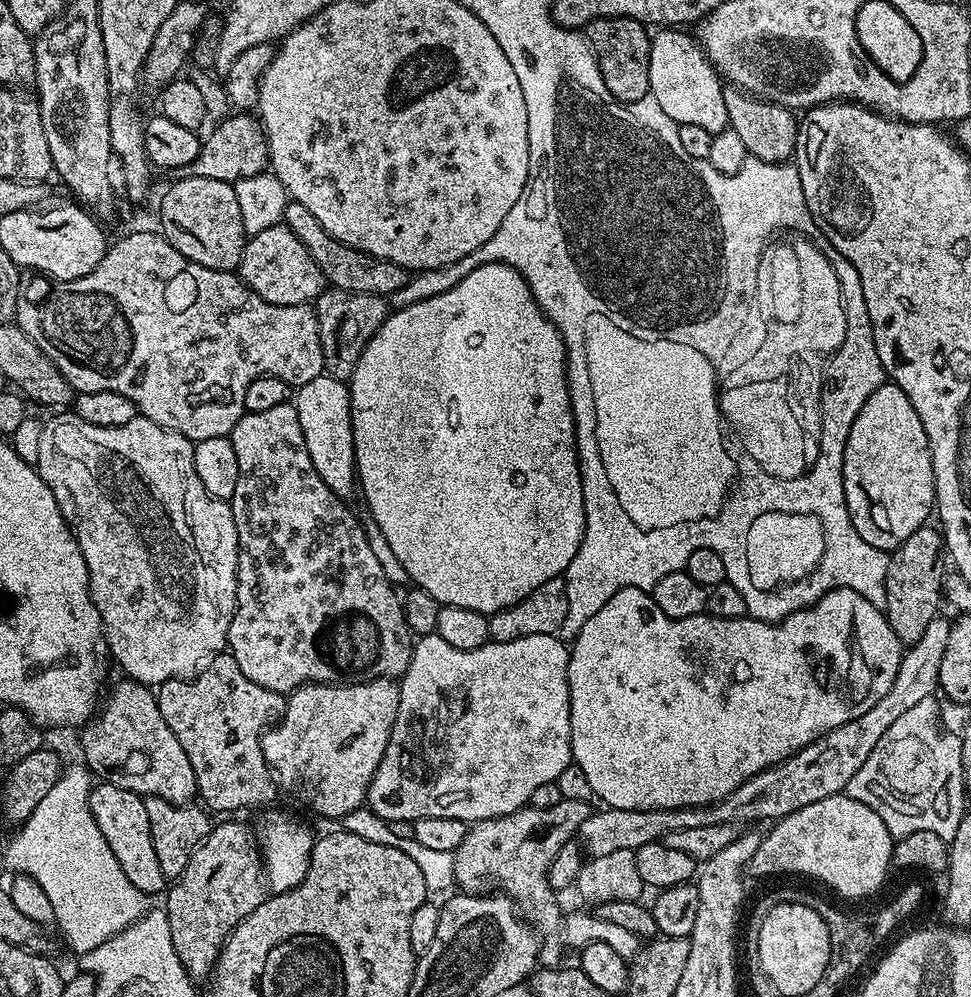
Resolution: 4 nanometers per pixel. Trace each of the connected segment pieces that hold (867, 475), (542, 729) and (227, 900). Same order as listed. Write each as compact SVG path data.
M885 382L878 390L874 390L874 394L870 394L870 398L866 398L866 402L862 402L862 410L858 410L858 418L854 418L854 422L850 426L850 434L846 438L844 447L844 493L846 494L848 513L854 522L854 530L858 530L858 534L862 534L863 540L870 542L870 546L889 554L902 542L906 542L906 538L910 538L910 534L914 534L914 530L925 527L929 523L928 515L931 512L933 515L936 508L936 475L932 465L930 442L926 438L926 430L922 430L922 418L918 418L918 410L914 410L910 398L906 398L906 394L902 394L900 387L894 383Z
M435 634L419 637L415 641L410 658L410 666L404 671L400 685L400 705L396 721L386 746L386 754L368 784L367 807L374 815L387 822L408 820L415 822L423 816L434 818L458 818L475 822L493 820L506 814L514 814L531 801L538 786L555 784L556 779L572 763L572 743L570 742L570 686L568 685L568 654L570 648L559 635L530 634L530 638L518 638L514 642L486 643L478 650L454 650L447 642Z
M228 818L225 824L217 823L211 834L198 845L190 862L186 862L186 870L167 889L168 921L170 922L170 942L174 942L174 950L182 962L185 972L193 981L211 977L212 968L220 959L220 951L226 947L228 936L235 932L236 925L245 920L266 899L265 869L262 867L262 849L257 841L257 833L239 824L236 818Z

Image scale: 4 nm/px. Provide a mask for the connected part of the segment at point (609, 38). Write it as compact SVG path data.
M607 16L587 25L586 35L606 82L606 90L619 104L633 104L650 93L650 32L645 25L630 18Z

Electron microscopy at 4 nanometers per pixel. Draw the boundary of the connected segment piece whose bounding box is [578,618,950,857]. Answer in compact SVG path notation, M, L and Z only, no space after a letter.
M943 618L932 620L930 626L926 626L926 631L922 633L922 638L907 645L906 651L900 657L898 674L890 690L886 690L886 694L882 694L882 698L878 698L878 702L874 702L874 706L870 706L866 714L830 730L825 736L807 744L800 752L793 754L781 764L775 764L765 772L754 774L749 780L742 782L742 786L726 794L726 798L722 798L717 804L674 810L618 810L605 807L603 810L593 811L592 816L586 818L586 822L582 822L578 833L583 851L589 857L614 854L617 850L636 853L639 848L650 842L663 841L664 836L670 834L670 830L718 826L718 822L733 824L745 822L744 820L775 822L794 814L794 810L802 810L802 806L822 802L822 798L841 795L847 789L850 778L854 778L854 774L862 770L862 762L870 758L870 750L878 746L882 734L886 734L886 730L890 730L890 726L894 726L894 722L898 722L898 718L902 718L906 710L918 706L922 698L937 691L940 683L938 670L942 666L942 654L946 652L946 638L950 638L949 621Z

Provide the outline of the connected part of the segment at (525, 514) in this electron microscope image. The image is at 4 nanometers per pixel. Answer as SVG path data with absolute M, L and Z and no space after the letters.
M483 264L475 268L470 274L456 284L450 290L442 294L434 294L434 298L426 298L422 302L414 302L405 308L395 309L384 320L384 325L370 338L370 342L365 346L364 353L360 355L360 360L356 364L356 369L350 381L351 400L352 400L352 428L353 428L353 454L356 459L356 476L358 477L358 488L364 491L364 500L368 503L367 515L378 522L378 530L386 534L386 542L390 542L390 550L394 550L394 558L406 566L406 574L409 581L415 587L426 590L440 603L441 606L466 606L466 610L478 610L485 614L491 614L514 606L526 598L542 582L550 582L556 576L563 576L564 571L570 566L574 554L578 554L580 543L584 537L584 495L582 494L582 478L580 477L580 458L576 455L576 423L572 417L572 403L568 393L568 355L564 349L564 339L560 336L560 331L551 324L545 316L543 310L538 306L530 286L508 264Z

